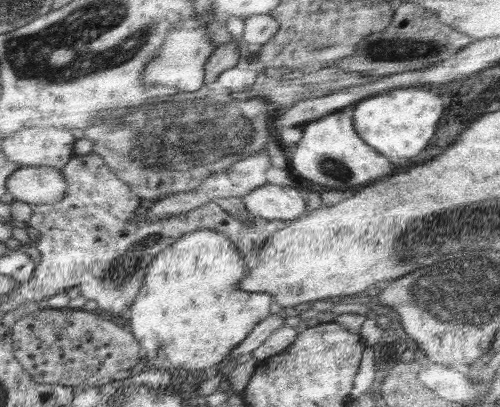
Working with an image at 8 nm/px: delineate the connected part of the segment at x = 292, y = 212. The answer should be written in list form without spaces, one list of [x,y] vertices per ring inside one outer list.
[[[265,183],[242,197],[253,217],[290,222],[305,213],[305,196],[293,187]]]

